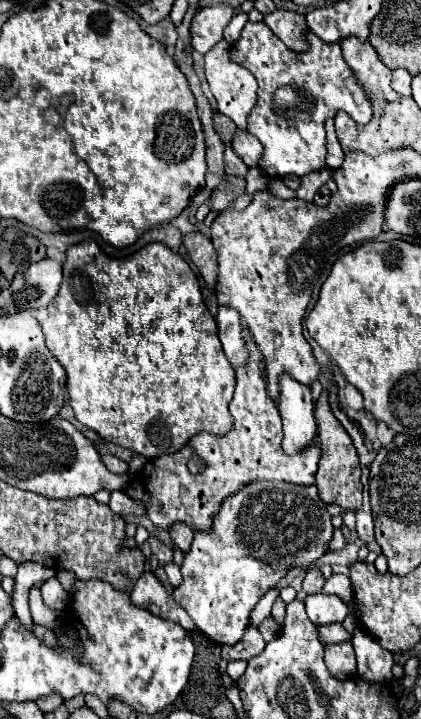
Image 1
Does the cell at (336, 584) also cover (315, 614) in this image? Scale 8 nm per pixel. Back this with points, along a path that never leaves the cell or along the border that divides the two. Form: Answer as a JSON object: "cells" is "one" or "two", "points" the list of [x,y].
{"cells":"two","points":[[322,593],[337,596],[338,598],[341,598],[347,605],[349,605]]}

